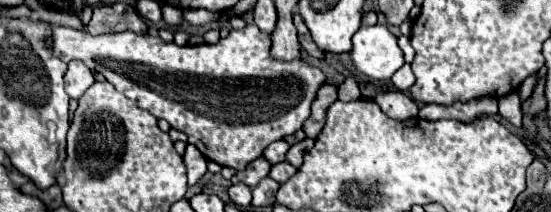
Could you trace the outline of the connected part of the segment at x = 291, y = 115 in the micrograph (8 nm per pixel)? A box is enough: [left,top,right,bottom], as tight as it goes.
[50,24,326,170]

